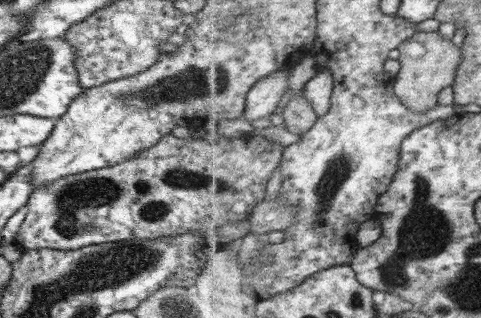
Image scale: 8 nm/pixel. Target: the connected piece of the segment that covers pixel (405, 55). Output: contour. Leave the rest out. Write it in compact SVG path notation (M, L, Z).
M439 31L420 32L405 41L399 48L402 54L401 73L397 76L396 92L413 112L423 114L439 105L439 92L454 87L461 64L465 62L465 50L459 37L445 39Z

